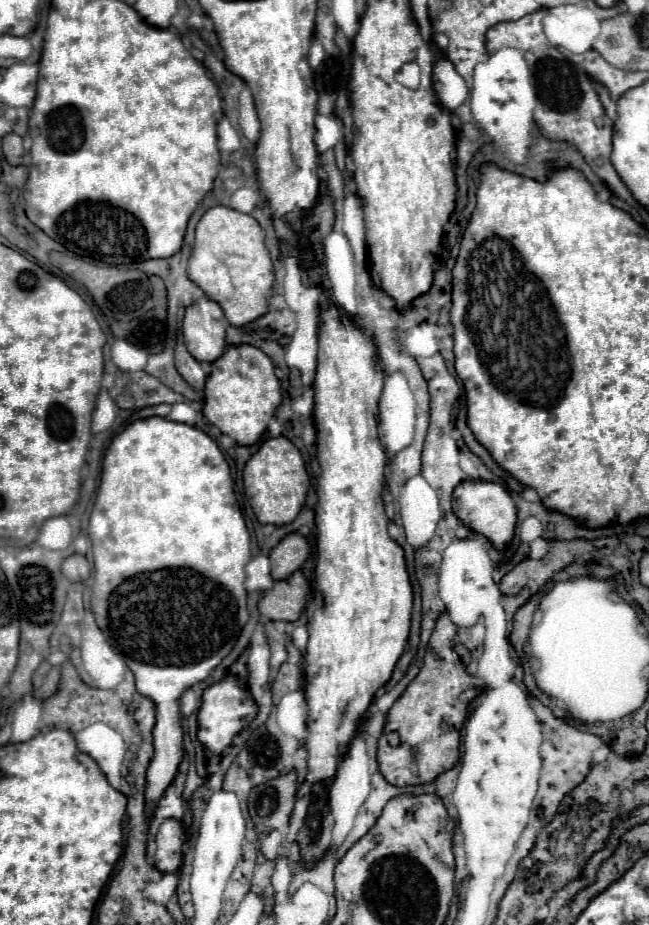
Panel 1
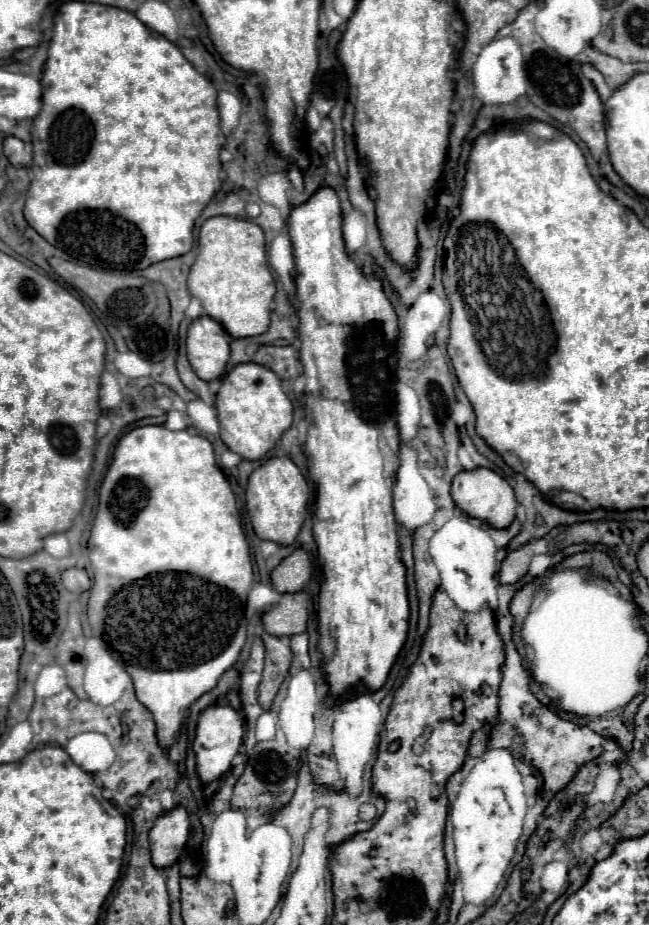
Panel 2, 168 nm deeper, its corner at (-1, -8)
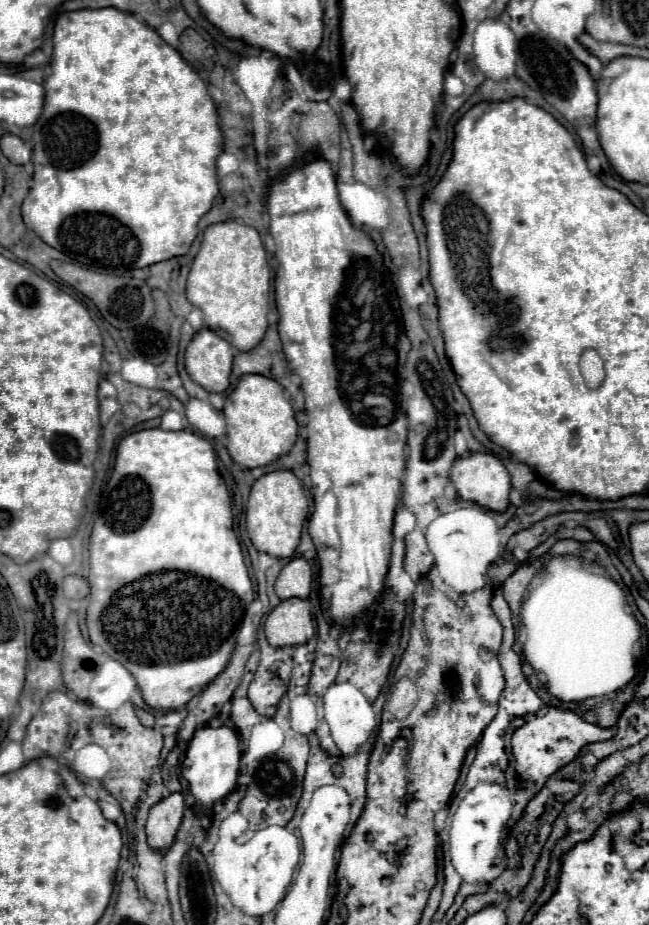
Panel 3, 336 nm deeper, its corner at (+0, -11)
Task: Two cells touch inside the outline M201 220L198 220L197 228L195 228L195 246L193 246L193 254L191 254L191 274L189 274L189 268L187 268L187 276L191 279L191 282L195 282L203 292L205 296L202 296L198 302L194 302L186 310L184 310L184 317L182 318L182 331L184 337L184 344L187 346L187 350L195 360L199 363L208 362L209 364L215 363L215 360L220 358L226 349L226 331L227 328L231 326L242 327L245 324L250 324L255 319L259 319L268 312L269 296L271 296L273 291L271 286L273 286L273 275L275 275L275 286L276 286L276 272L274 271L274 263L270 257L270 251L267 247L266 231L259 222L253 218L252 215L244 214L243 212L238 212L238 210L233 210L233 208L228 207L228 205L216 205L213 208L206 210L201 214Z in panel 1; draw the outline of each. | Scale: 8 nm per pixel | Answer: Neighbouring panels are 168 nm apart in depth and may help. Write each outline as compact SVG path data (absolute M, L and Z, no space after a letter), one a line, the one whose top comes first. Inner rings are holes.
M216 205L213 208L206 210L201 214L201 220L198 220L197 228L195 228L195 246L193 246L193 254L191 254L191 274L189 274L189 268L187 268L187 276L191 279L191 282L195 282L203 292L205 292L205 297L213 300L216 304L223 309L224 316L226 316L229 325L242 327L245 324L250 324L255 319L259 319L268 312L269 296L271 296L273 291L271 286L273 286L273 275L275 275L275 286L276 286L276 272L274 271L274 263L270 257L270 251L267 247L266 231L259 222L253 218L252 215L244 214L243 212L238 212L238 210L233 210L233 208L228 207L228 205Z
M202 296L184 310L182 325L184 344L197 362L212 364L223 355L230 325L219 304Z

